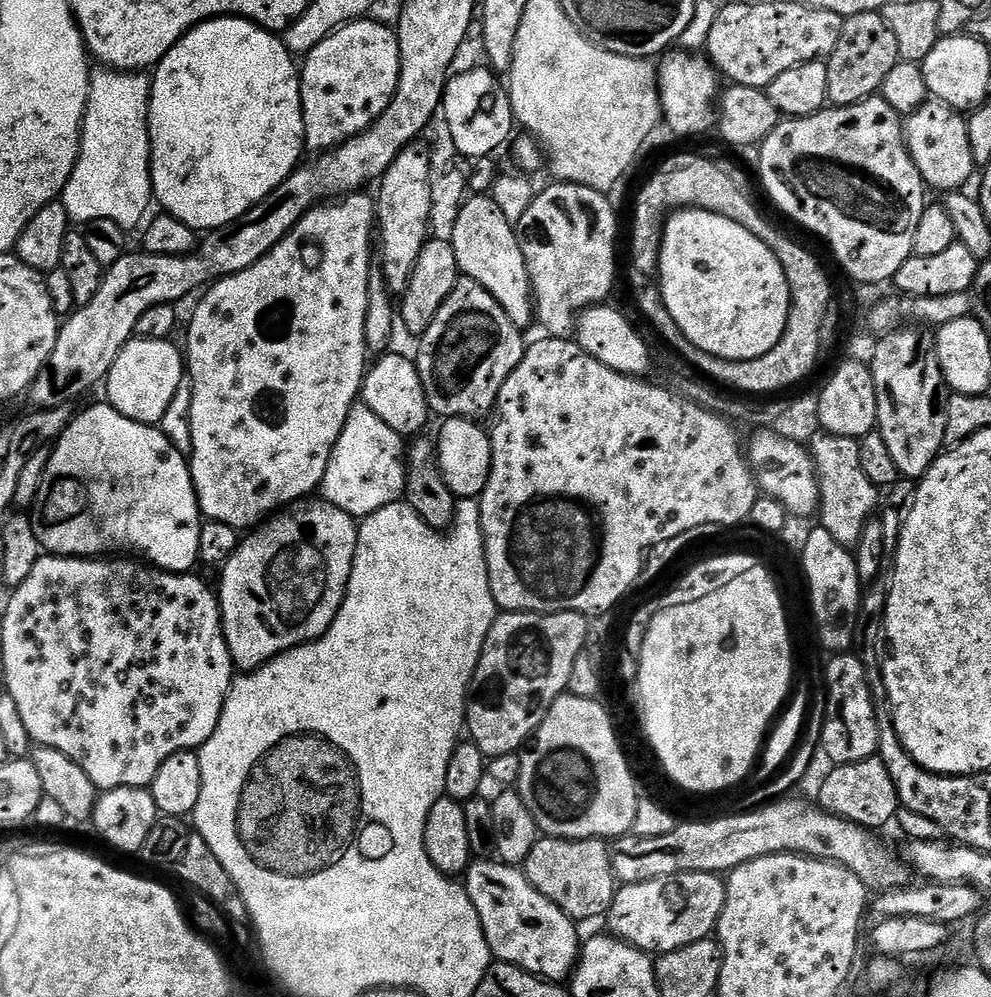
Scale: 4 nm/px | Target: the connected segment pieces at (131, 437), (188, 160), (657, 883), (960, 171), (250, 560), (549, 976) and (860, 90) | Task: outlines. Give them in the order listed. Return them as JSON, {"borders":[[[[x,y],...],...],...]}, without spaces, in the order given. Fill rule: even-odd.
{"borders":[[[[101,402],[101,404],[94,405],[93,408],[86,409],[81,416],[73,415],[71,417],[68,427],[55,441],[54,447],[56,449],[54,447],[51,449],[44,481],[40,487],[38,507],[34,512],[36,533],[40,539],[40,547],[45,553],[53,556],[75,556],[77,558],[100,558],[105,554],[131,554],[162,572],[179,572],[181,574],[191,573],[195,569],[192,567],[197,567],[200,558],[198,538],[200,537],[202,517],[200,503],[196,497],[196,488],[192,485],[192,470],[185,453],[183,456],[172,445],[171,438],[166,433],[159,432],[160,430],[159,427],[151,424],[140,424],[136,420],[126,418],[107,402]]],[[[221,16],[211,20],[204,21],[203,24],[196,25],[188,32],[184,33],[176,45],[165,54],[160,60],[160,63],[155,65],[154,73],[151,77],[152,82],[152,97],[148,99],[148,133],[150,134],[150,146],[152,147],[152,194],[157,205],[161,204],[163,211],[169,216],[178,218],[178,222],[182,222],[186,226],[190,226],[194,230],[211,230],[213,228],[224,228],[227,224],[232,224],[235,220],[240,220],[242,214],[249,212],[251,208],[258,202],[262,202],[279,184],[284,183],[287,176],[292,175],[296,171],[298,165],[301,163],[300,155],[306,152],[306,145],[304,142],[304,107],[302,106],[302,98],[300,97],[300,74],[298,71],[298,64],[294,61],[293,53],[289,52],[288,47],[284,45],[283,39],[277,33],[270,32],[266,28],[260,27],[259,24],[254,24],[250,20],[237,18],[235,16]]],[[[679,872],[677,876],[659,876],[646,882],[617,887],[616,896],[606,913],[607,931],[617,940],[632,944],[641,952],[663,954],[673,952],[690,942],[709,939],[715,933],[728,889],[725,881],[715,872]]],[[[935,98],[929,99],[907,117],[904,138],[912,161],[918,166],[929,189],[937,188],[940,194],[947,194],[965,187],[964,183],[972,176],[974,161],[970,150],[968,121],[955,108],[941,104]]],[[[305,498],[265,519],[255,531],[245,536],[248,537],[237,543],[234,557],[236,584],[240,588],[236,588],[228,572],[221,574],[218,587],[224,637],[232,663],[241,673],[260,668],[280,652],[308,644],[330,630],[350,582],[358,542],[358,524],[353,516],[338,510],[338,506],[323,498]]],[[[495,859],[478,860],[469,863],[462,883],[468,889],[470,902],[474,902],[474,910],[478,910],[493,957],[501,964],[513,964],[541,980],[567,981],[582,947],[572,917],[554,906],[550,898],[534,890],[519,867],[501,864]]],[[[866,10],[862,14],[847,17],[842,26],[842,38],[838,38],[838,46],[827,57],[828,65],[828,99],[833,105],[856,104],[859,100],[866,100],[877,95],[886,82],[886,74],[894,70],[894,66],[901,63],[898,54],[898,38],[894,38],[894,30],[884,21],[876,10]]]]}

